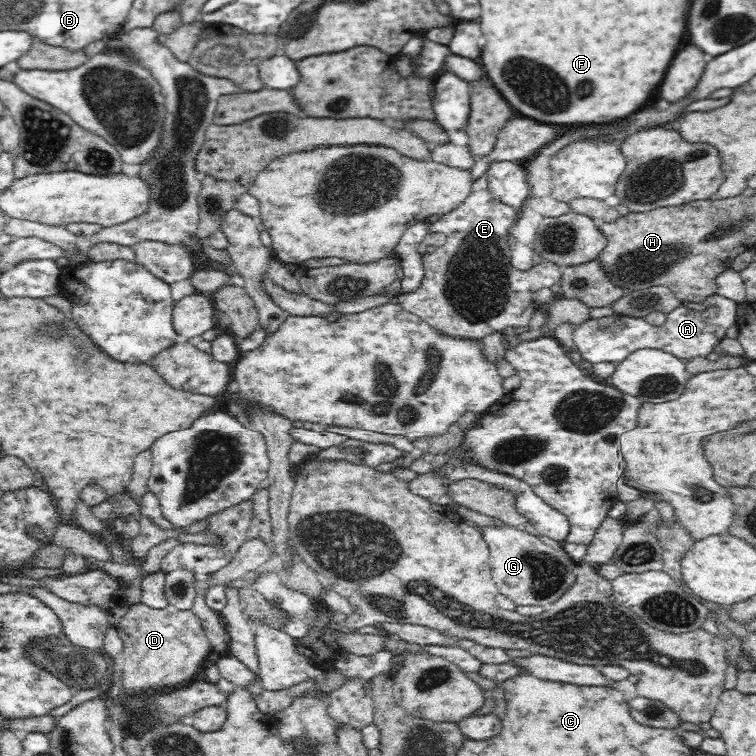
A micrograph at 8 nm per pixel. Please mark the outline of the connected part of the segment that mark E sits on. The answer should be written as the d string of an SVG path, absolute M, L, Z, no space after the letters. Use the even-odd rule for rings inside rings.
M487 176L476 180L472 193L451 213L443 214L437 222L430 224L429 232L443 232L447 236L444 245L422 257L424 275L421 285L410 294L402 292L396 301L408 312L424 320L431 328L442 334L451 334L462 339L481 339L505 329L528 327L535 298L533 294L560 283L562 268L553 262L541 262L530 270L520 270L511 263L514 254L508 242L510 225L519 217L519 210L496 200L490 193Z

